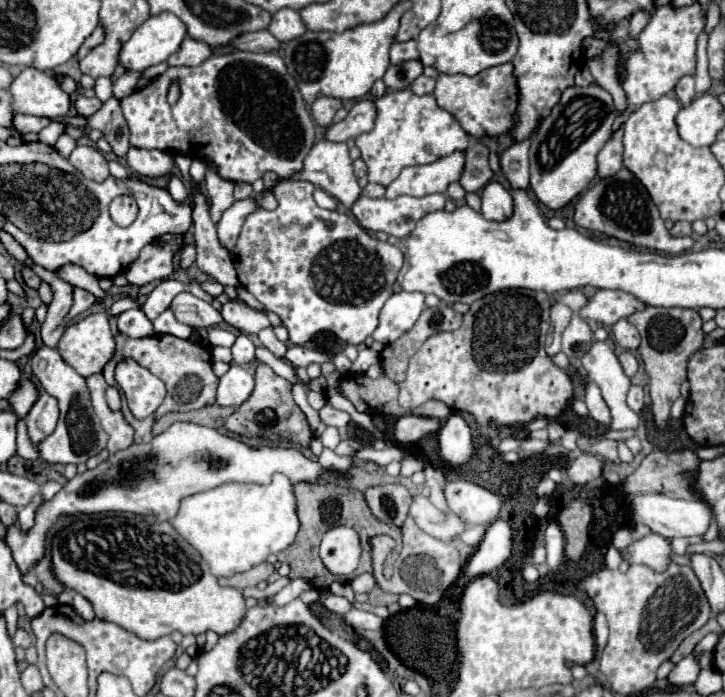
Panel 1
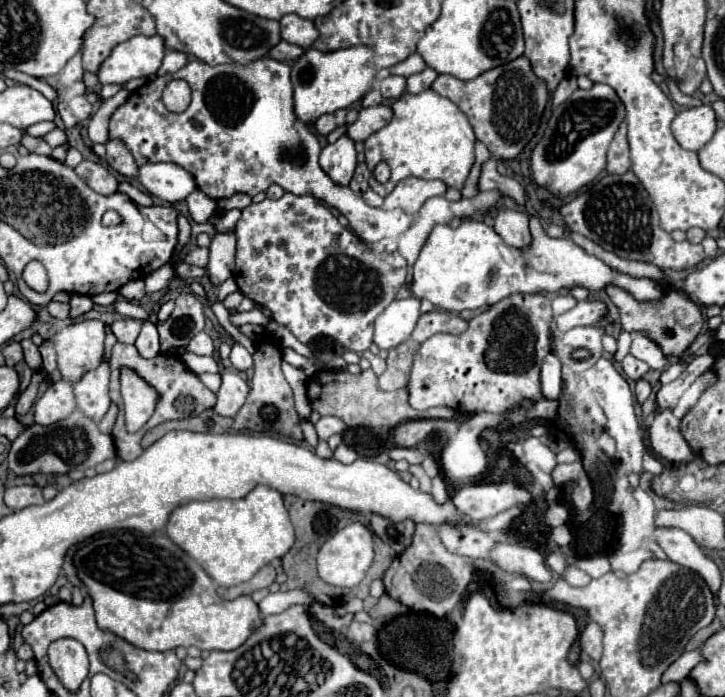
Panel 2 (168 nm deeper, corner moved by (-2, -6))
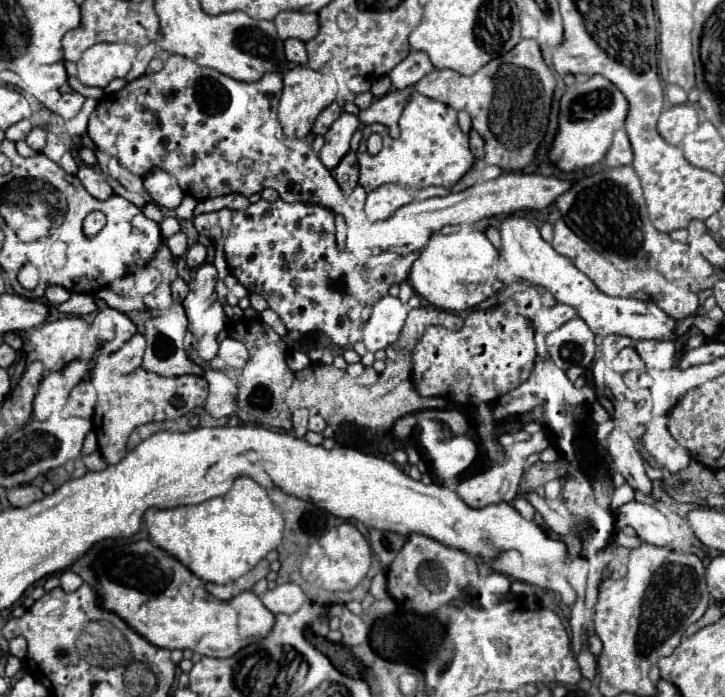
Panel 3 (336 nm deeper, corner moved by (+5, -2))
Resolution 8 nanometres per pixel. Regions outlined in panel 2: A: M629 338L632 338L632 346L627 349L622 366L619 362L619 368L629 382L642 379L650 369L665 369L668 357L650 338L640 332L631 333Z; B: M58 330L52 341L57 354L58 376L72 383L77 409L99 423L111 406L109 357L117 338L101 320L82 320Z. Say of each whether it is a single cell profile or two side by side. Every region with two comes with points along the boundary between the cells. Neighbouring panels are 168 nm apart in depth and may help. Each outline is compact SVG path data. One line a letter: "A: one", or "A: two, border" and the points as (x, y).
A: two, border (627, 352), (641, 359), (650, 368)
B: two, border (108, 328), (104, 338), (102, 361), (94, 369), (86, 371), (72, 383)

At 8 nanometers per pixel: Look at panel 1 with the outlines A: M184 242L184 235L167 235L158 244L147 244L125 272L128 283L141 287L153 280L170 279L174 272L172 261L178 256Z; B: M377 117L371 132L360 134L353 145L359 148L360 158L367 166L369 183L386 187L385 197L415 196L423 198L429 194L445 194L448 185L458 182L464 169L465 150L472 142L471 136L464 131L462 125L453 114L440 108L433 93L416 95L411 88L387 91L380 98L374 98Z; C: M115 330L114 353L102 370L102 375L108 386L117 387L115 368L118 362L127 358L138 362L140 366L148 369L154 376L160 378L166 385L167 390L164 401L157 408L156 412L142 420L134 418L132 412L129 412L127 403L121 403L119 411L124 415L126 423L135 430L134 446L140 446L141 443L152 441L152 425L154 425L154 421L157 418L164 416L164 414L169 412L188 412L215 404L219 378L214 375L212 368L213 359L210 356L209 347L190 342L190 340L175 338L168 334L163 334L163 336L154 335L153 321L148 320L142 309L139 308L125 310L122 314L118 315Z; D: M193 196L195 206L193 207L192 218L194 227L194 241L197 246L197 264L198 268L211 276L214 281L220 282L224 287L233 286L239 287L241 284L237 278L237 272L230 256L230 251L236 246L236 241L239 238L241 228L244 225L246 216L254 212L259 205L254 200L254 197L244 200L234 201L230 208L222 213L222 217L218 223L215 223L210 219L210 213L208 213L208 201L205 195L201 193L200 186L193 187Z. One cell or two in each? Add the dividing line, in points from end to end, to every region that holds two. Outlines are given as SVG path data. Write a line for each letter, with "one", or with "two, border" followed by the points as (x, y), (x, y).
A: one
B: two, border (464, 152), (454, 151), (429, 163), (406, 166), (387, 187)
C: two, border (116, 332), (118, 331), (130, 337), (153, 335)
D: two, border (215, 223), (216, 238), (229, 251)

